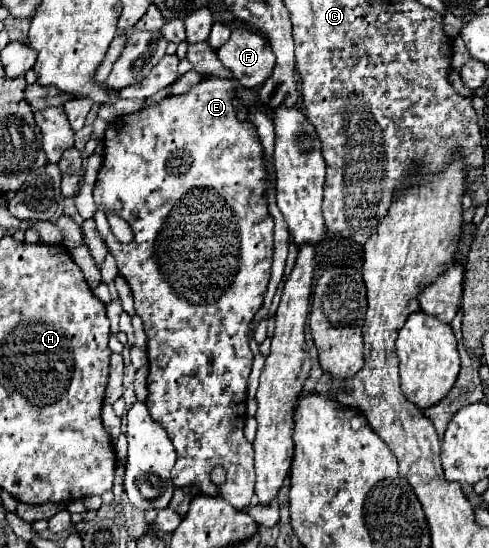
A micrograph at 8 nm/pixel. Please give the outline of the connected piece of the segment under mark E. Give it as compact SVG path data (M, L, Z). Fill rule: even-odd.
M205 76L199 84L195 84L187 94L181 96L167 96L161 102L153 106L145 106L139 112L119 116L115 118L107 132L105 132L105 160L97 176L97 184L93 190L95 198L95 222L97 230L103 236L103 240L109 246L109 252L117 260L117 268L121 276L127 280L131 286L133 298L135 298L135 310L139 318L143 320L145 334L147 334L147 356L149 356L149 376L147 376L147 408L153 420L157 420L169 434L175 450L177 450L177 462L171 470L171 480L177 488L183 486L197 486L199 494L205 496L221 496L229 504L233 504L237 510L245 510L245 506L253 498L253 484L255 484L255 470L253 470L253 446L243 434L243 424L245 424L245 400L247 400L247 378L251 372L251 362L253 362L253 352L249 350L247 344L247 330L249 322L255 316L255 312L263 304L263 294L267 290L269 282L269 272L271 272L271 258L273 258L273 218L269 216L267 208L267 170L265 170L265 158L263 158L263 146L257 136L257 128L251 120L239 120L237 118L237 104L243 106L249 114L249 106L243 102L243 98L237 94L237 86L233 78L219 78L219 76ZM107 212L117 214L123 218L131 230L133 230L133 240L129 244L121 244L107 220ZM215 466L225 468L227 480L223 484L215 484L211 480L211 470Z

